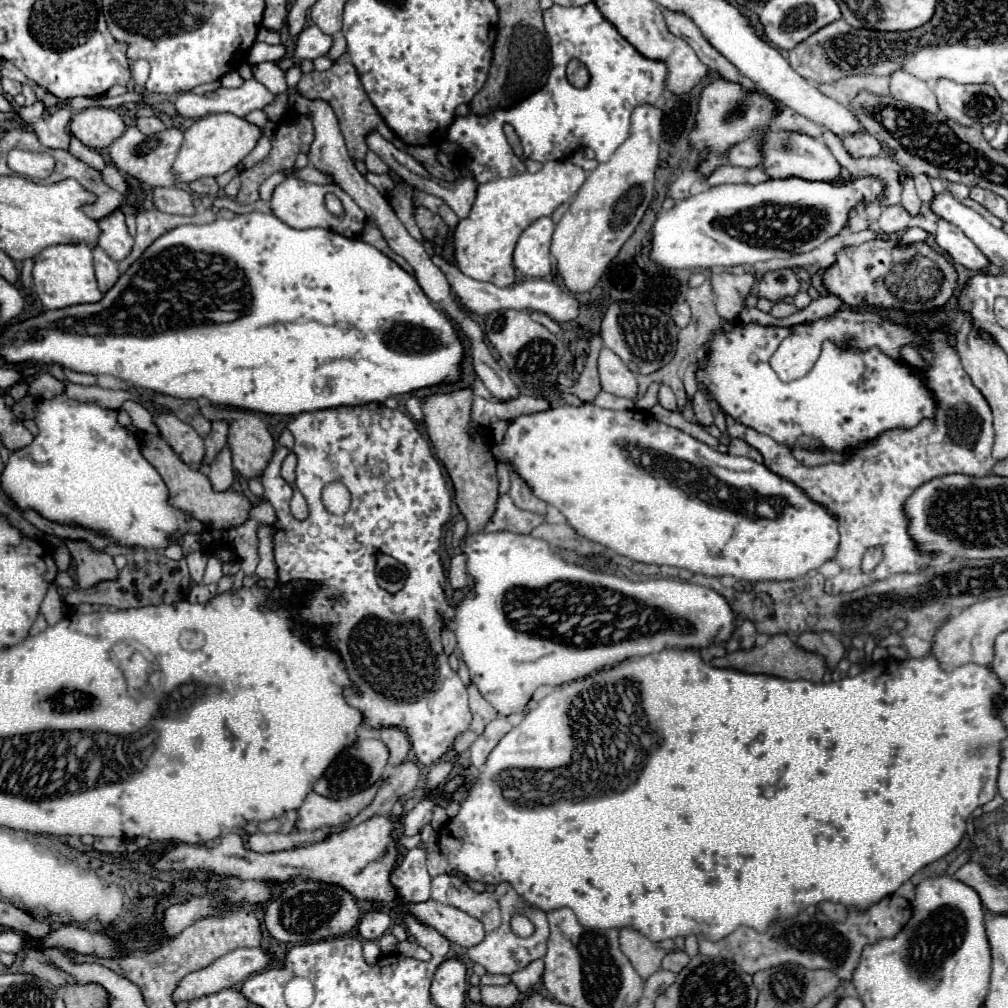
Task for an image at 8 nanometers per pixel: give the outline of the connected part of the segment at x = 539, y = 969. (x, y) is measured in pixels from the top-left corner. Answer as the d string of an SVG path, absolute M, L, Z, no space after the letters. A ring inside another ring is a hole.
M534 960L526 968L522 968L520 972L514 972L512 974L512 982L518 986L520 992L526 992L530 986L534 986L540 980L542 972L544 972L544 962L542 960Z

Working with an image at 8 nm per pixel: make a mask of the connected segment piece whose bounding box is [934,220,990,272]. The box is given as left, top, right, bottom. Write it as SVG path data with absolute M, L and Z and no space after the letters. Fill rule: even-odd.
M942 220L938 224L934 238L942 246L942 250L946 250L952 256L956 264L962 264L964 268L976 272L990 266L988 258L980 252L980 248L976 248L976 244L972 244L972 240L968 240L968 236L964 236L964 232L960 232L960 228L956 228L954 224Z

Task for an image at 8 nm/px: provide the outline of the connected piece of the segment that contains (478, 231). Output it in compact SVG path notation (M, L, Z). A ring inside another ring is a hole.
M568 160L546 162L536 174L516 174L510 178L490 180L478 186L476 202L466 218L454 228L454 260L456 266L474 280L492 282L496 286L510 286L516 278L512 252L518 236L534 220L550 216L562 202L570 200L584 184L584 170Z

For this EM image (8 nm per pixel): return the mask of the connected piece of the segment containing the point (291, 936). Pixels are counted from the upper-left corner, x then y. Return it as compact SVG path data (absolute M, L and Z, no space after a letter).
M296 880L292 888L284 888L284 892L276 892L276 896L266 906L264 924L268 932L288 944L306 944L322 938L342 936L350 932L360 920L360 908L352 894L348 894L340 886L330 886L322 882L304 882Z

